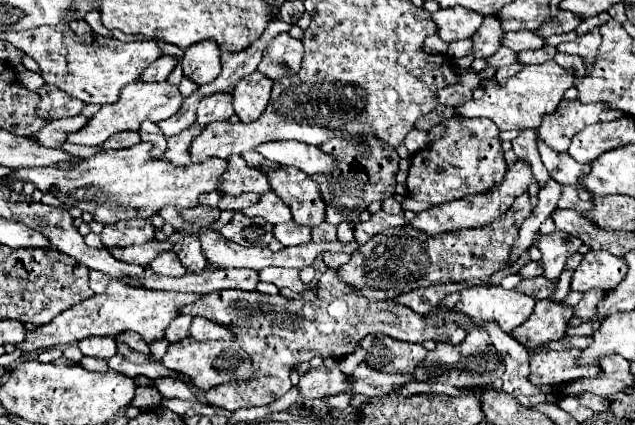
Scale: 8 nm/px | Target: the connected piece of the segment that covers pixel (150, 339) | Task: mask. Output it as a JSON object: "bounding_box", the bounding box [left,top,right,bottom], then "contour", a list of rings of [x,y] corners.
{"bounding_box":[18,279,204,353],"contour":[[[112,279],[108,285],[108,293],[94,295],[88,301],[72,309],[66,309],[50,323],[40,325],[34,331],[28,331],[24,341],[18,343],[18,347],[24,353],[46,351],[48,347],[64,347],[84,337],[116,336],[122,331],[136,331],[142,335],[146,343],[154,343],[158,339],[164,339],[164,329],[174,317],[180,315],[180,307],[196,303],[202,297],[204,297],[202,293],[174,293],[162,289],[146,289],[140,285],[132,285],[126,279]]]}

